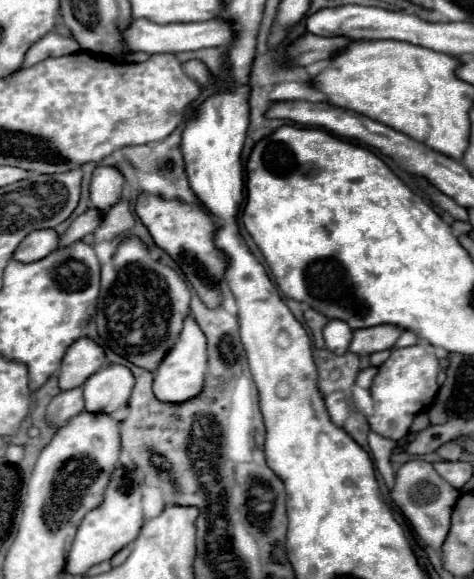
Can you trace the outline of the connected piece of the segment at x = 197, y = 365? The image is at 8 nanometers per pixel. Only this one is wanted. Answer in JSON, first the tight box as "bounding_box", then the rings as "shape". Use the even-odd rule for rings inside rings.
{"bounding_box":[154,318,208,402],"shape":[[[186,318],[184,320],[184,328],[178,336],[178,342],[170,348],[170,352],[166,354],[166,358],[160,362],[158,370],[154,372],[154,394],[158,400],[162,402],[186,402],[194,396],[198,396],[202,392],[202,384],[206,378],[206,364],[208,356],[206,356],[206,336],[200,330],[200,326],[196,324],[194,318]]]}

